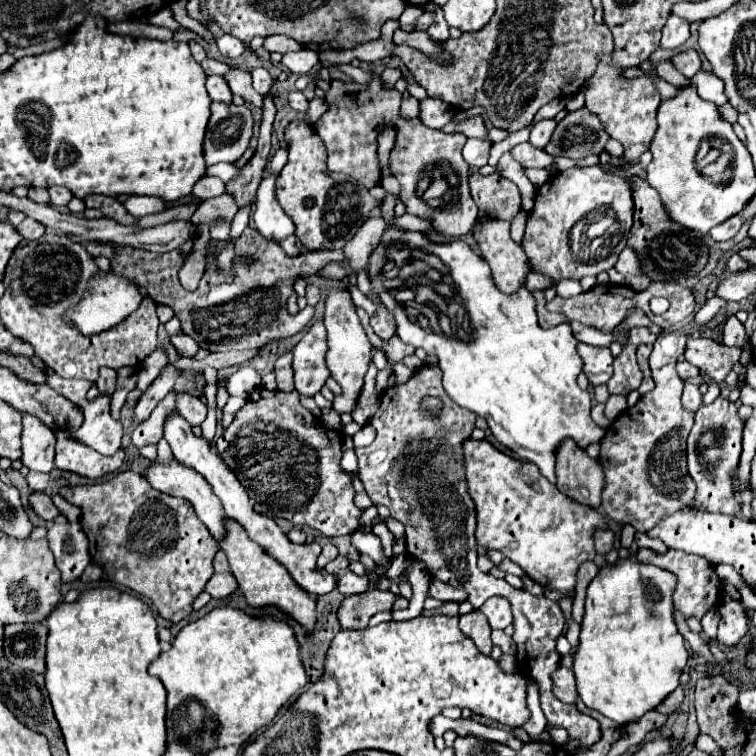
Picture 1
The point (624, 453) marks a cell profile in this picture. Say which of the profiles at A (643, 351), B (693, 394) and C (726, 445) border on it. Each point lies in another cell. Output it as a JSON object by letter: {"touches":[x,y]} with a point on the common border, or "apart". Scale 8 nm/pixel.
{"A":{"touches":[648,360]},"B":{"touches":[681,401]},"C":{"touches":[686,461]}}

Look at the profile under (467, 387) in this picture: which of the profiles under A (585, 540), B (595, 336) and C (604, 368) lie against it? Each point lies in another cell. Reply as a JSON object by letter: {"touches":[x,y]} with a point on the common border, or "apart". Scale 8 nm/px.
{"A":{"touches":[538,469]},"B":{"touches":[572,331]},"C":{"touches":[580,356]}}

